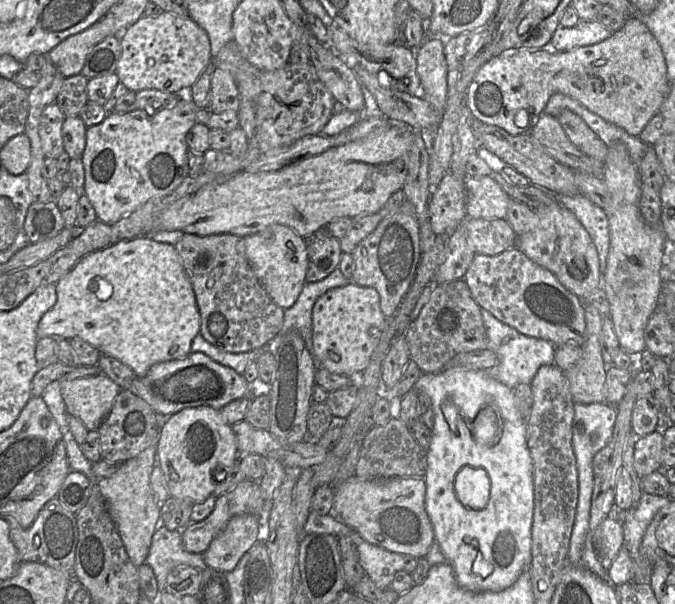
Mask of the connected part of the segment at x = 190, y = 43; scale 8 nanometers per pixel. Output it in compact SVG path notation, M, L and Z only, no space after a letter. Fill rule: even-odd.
M164 11L157 15L141 16L119 35L119 42L121 55L115 74L128 91L157 89L173 94L183 94L196 82L202 71L212 64L208 35L190 16L179 16Z

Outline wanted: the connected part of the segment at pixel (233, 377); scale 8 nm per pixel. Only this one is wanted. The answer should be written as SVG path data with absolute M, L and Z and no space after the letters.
M195 352L181 360L153 365L144 377L136 377L128 390L147 402L163 419L185 408L208 406L221 410L233 400L253 397L254 387L233 369L215 362L204 353Z

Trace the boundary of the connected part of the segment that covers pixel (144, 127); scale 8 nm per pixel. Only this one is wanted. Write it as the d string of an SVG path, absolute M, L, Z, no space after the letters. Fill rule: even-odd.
M186 95L181 96L177 103L170 108L164 108L156 112L146 112L141 109L135 109L126 113L109 112L106 114L104 120L86 129L86 145L83 151L81 160L84 167L85 181L82 189L82 194L86 195L92 207L95 210L97 221L106 224L113 224L120 220L125 215L135 211L141 205L145 204L149 199L160 197L173 192L188 175L187 152L188 146L186 143L186 134L196 123L196 111L198 108L193 101Z

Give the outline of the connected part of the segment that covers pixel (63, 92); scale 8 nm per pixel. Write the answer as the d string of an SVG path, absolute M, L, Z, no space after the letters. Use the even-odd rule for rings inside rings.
M78 74L64 79L55 103L65 117L78 116L88 102L88 79Z

